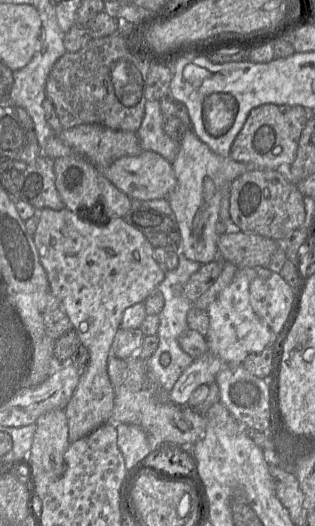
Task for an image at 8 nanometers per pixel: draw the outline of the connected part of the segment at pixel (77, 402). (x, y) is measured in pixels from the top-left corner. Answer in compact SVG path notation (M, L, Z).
M63 208L37 210L39 223L33 240L38 250L40 262L47 273L52 293L61 301L80 343L88 350L89 360L82 367L82 374L64 411L68 422L69 441L75 442L96 428L110 421L114 406L114 390L108 376L108 357L120 324L123 312L128 307L144 302L157 289L166 276L166 270L154 259L154 247L145 234L127 223L124 218L110 218L104 225L92 222L95 214L89 216L75 214Z

